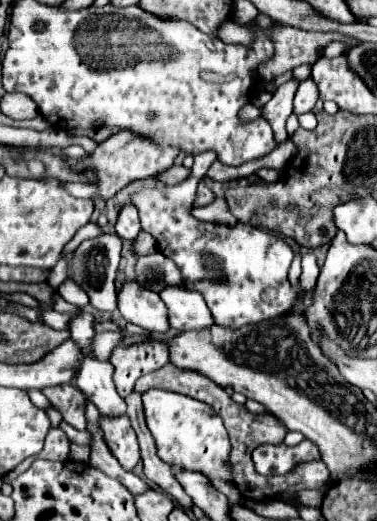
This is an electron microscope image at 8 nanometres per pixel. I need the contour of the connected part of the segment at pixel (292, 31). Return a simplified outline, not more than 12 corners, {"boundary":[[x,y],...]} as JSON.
{"boundary":[[273,25],[275,57],[259,67],[263,81],[317,61],[317,49],[331,41],[349,47],[355,39],[339,33],[311,33]]}

